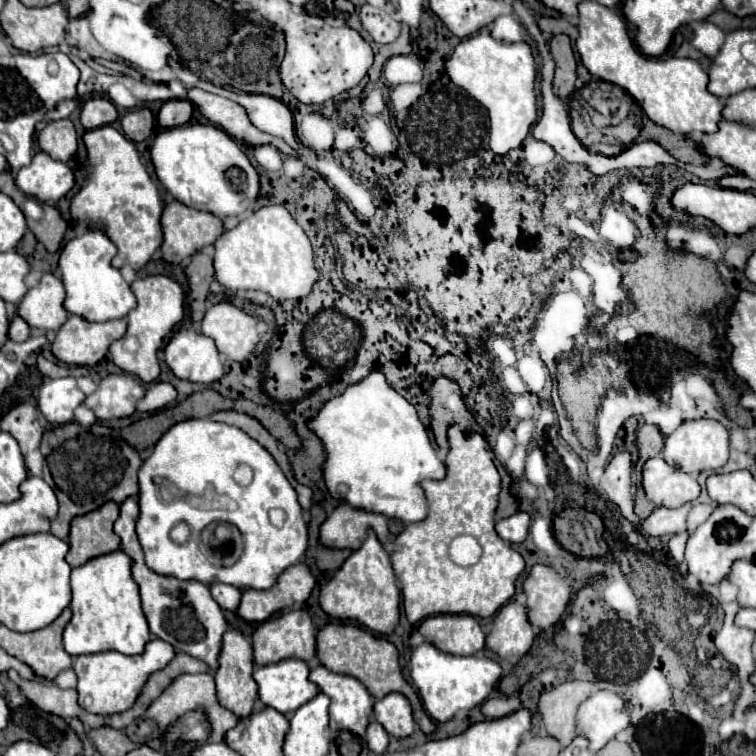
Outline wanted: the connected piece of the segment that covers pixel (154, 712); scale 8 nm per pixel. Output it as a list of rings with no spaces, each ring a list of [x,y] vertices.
[[[199,673],[199,675],[179,675],[163,693],[157,701],[151,703],[151,707],[147,709],[145,713],[145,719],[151,719],[159,729],[161,727],[167,727],[169,723],[177,721],[177,717],[181,717],[183,713],[187,711],[193,711],[197,707],[205,707],[211,721],[215,723],[215,731],[211,735],[211,741],[221,741],[225,737],[225,733],[229,729],[233,729],[241,719],[235,717],[235,713],[231,713],[229,709],[223,709],[219,705],[219,699],[217,699],[217,691],[215,691],[215,677],[211,673]]]

